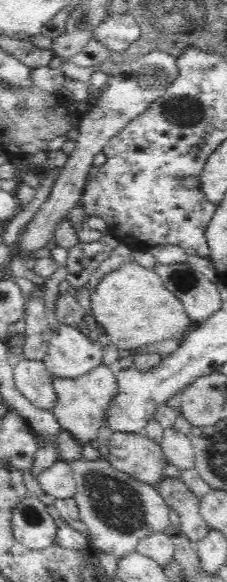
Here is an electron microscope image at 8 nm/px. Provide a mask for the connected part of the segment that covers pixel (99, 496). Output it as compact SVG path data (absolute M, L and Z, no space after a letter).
M108 459L94 461L72 460L68 461L73 471L76 482L76 493L73 498L77 501L79 520L88 527L91 537L90 549L93 552L112 553L120 559L131 551L136 550L138 542L143 537L148 537L154 532L164 532L171 524L168 515L169 505L153 485L136 480L134 476L120 471L109 462Z

